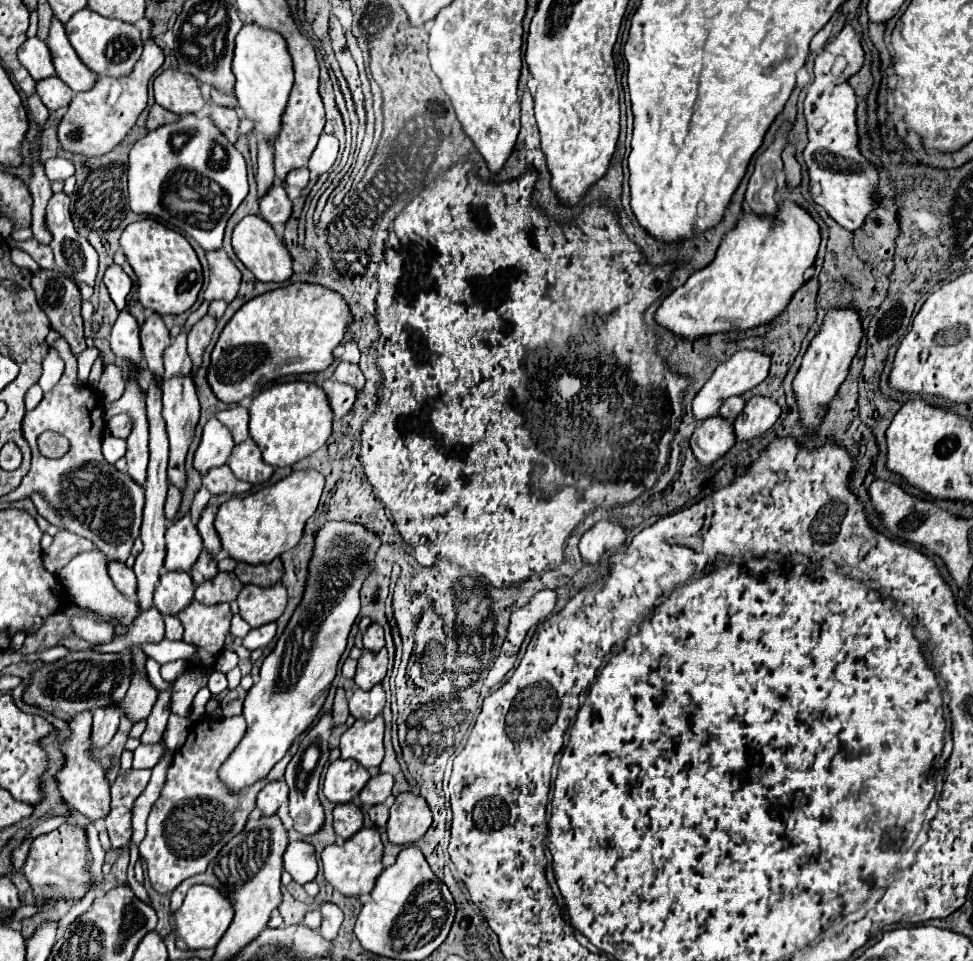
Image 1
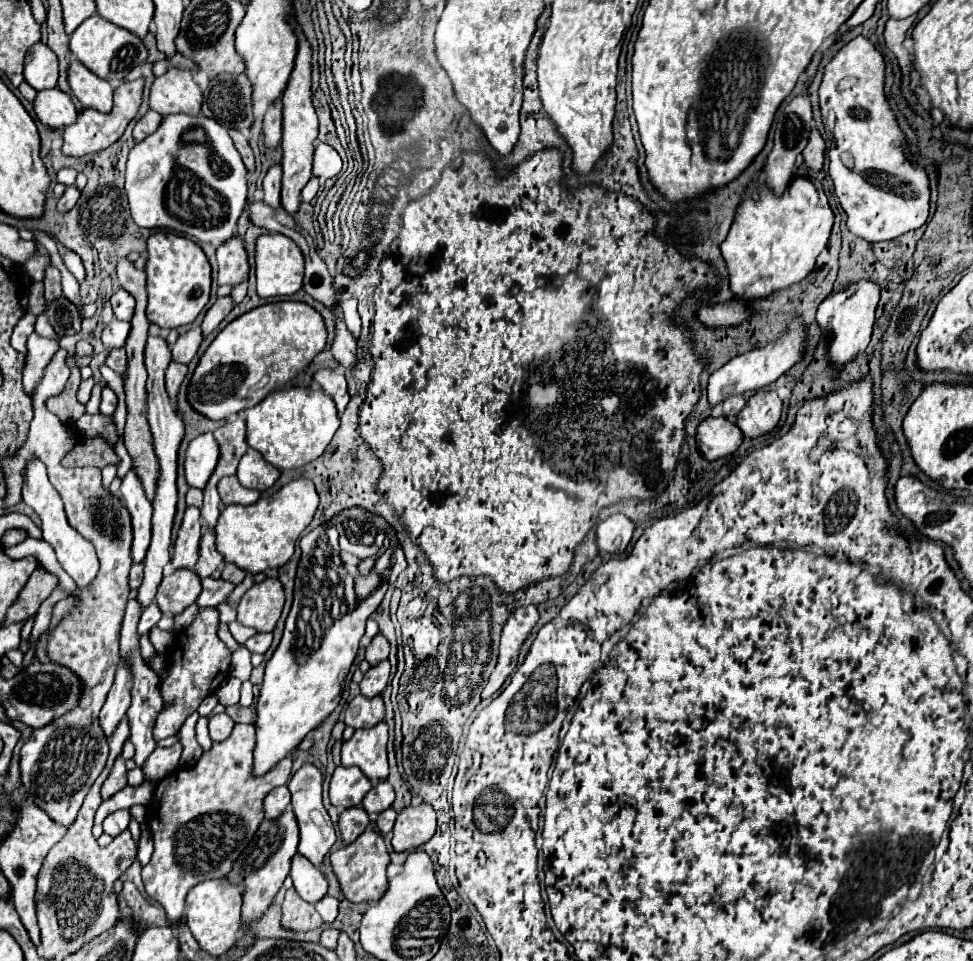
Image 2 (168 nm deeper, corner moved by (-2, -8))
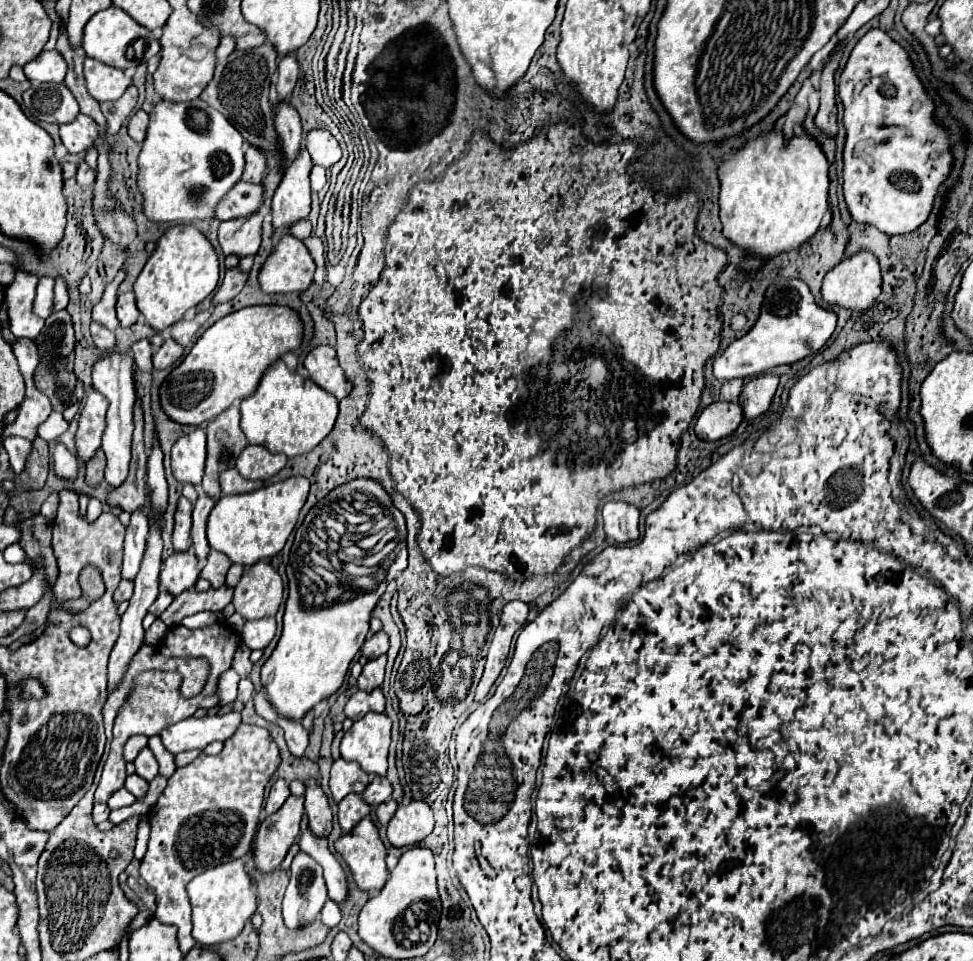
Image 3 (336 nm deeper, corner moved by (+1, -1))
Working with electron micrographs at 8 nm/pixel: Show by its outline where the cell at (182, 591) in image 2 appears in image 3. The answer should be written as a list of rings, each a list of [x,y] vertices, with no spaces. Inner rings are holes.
[[[174,551],[164,561],[164,569],[160,573],[160,583],[168,593],[174,593],[174,597],[176,597],[182,591],[192,589],[198,575],[200,575],[200,569],[198,569],[198,559],[196,559],[194,551],[186,551],[186,553]]]

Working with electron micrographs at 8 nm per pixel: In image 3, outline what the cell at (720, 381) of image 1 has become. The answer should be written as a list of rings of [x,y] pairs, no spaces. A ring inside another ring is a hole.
[[[778,277],[772,285],[768,285],[760,309],[760,317],[754,327],[740,339],[732,341],[726,351],[714,359],[714,375],[720,381],[736,379],[736,377],[754,377],[764,371],[804,359],[806,355],[816,353],[834,333],[836,329],[836,313],[822,309],[808,285],[802,279],[784,279]]]

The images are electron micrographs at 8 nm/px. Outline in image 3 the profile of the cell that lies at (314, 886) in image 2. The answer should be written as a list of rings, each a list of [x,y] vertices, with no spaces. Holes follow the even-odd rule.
[[[300,851],[290,867],[290,885],[282,901],[282,917],[288,929],[310,925],[328,901],[322,867]]]

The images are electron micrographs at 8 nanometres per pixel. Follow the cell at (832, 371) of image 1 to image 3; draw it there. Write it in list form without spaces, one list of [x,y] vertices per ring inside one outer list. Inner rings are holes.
[[[860,249],[854,255],[844,257],[840,263],[834,265],[834,269],[826,273],[824,285],[822,285],[822,297],[830,305],[848,307],[854,311],[866,311],[880,295],[880,285],[882,285],[882,275],[880,275],[880,265],[876,255],[868,249]]]

